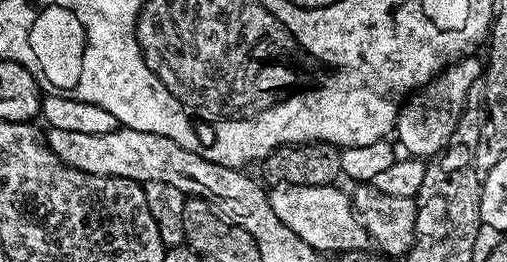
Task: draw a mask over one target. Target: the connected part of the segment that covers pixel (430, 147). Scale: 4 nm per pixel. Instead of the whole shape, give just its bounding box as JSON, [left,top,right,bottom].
[394,54,482,158]

